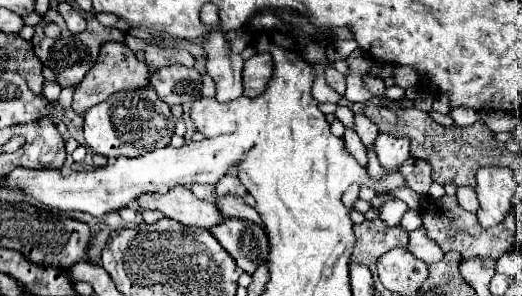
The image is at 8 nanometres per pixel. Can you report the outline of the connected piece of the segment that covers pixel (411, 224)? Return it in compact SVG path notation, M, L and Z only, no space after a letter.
M408 210L408 212L402 216L400 226L404 226L404 230L406 230L406 232L416 230L418 226L422 226L422 220L420 220L420 218L416 218L416 216L418 216L418 214L416 214L416 210Z

